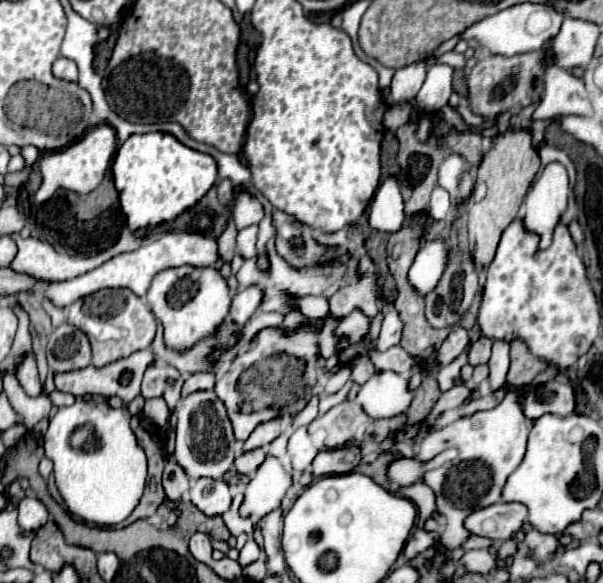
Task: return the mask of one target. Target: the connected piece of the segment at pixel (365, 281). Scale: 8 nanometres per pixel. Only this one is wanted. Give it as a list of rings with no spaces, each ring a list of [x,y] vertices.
[[[360,257],[358,263],[358,271],[360,271],[360,279],[356,279],[352,285],[346,285],[342,289],[338,289],[332,297],[330,297],[330,313],[334,317],[342,317],[348,315],[354,307],[360,307],[364,311],[368,311],[368,315],[372,317],[378,307],[376,295],[372,293],[374,289],[374,263],[370,261],[370,257]]]

